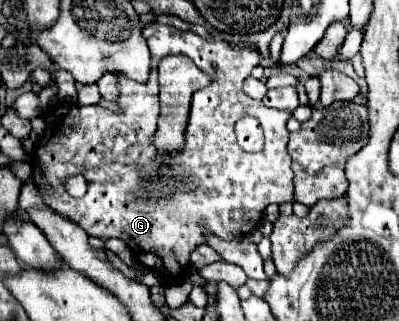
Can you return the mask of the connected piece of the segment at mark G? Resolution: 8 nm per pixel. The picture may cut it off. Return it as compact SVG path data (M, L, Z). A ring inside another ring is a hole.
M153 22L149 26L143 28L143 38L147 40L147 46L151 50L151 72L149 72L149 80L147 82L135 82L123 74L115 74L115 80L117 80L117 88L121 90L119 98L115 100L119 104L119 112L111 112L111 110L105 110L101 106L79 106L79 104L69 104L69 102L57 102L43 118L45 118L45 134L43 138L37 142L37 148L35 148L35 156L33 156L33 180L39 188L39 192L43 194L43 200L47 202L49 208L53 208L57 214L69 218L71 222L75 222L79 228L83 228L89 236L95 236L99 240L109 240L109 238L121 238L133 252L133 258L137 260L137 264L143 264L151 270L155 270L165 282L173 282L173 278L183 278L189 270L189 254L191 250L197 246L197 244L203 244L205 240L201 240L201 232L203 230L209 230L213 232L215 236L221 236L221 240L233 240L233 238L239 238L239 236L245 236L249 234L251 230L255 230L261 222L261 216L263 216L263 210L267 208L267 204L283 204L283 202L293 202L293 170L291 170L291 156L287 154L287 120L293 116L293 112L289 110L277 110L277 108L269 108L265 106L261 100L253 100L249 98L245 92L243 92L243 84L245 78L249 77L251 71L260 64L259 54L255 50L253 44L227 44L223 40L219 42L207 42L203 40L201 36L197 36L195 32L183 32L183 30L177 30L175 26L167 26L167 24L159 24L159 22ZM167 54L185 54L189 56L193 62L197 62L197 66L207 74L211 76L211 84L201 88L197 94L193 94L193 100L191 100L191 114L189 114L189 124L187 124L187 134L185 134L185 148L181 152L175 152L175 154L159 154L155 152L153 144L151 144L151 136L155 132L155 126L157 126L157 116L159 116L159 96L157 96L157 64L163 56ZM243 116L255 116L259 122L261 122L261 128L265 132L265 146L261 152L255 152L255 154L249 154L245 150L239 148L239 144L235 142L235 132L233 132L233 126L235 126L235 120L243 118ZM83 172L85 180L87 180L87 194L83 198L73 198L69 196L69 192L65 190L65 178L73 178L75 174Z

